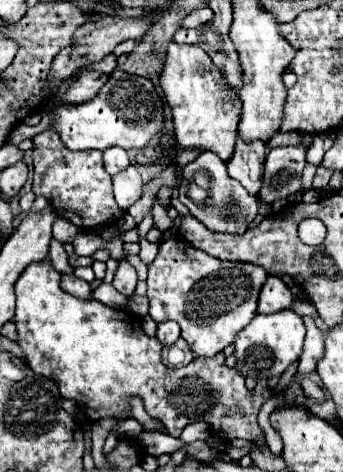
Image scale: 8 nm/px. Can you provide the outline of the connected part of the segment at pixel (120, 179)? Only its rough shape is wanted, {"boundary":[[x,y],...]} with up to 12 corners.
{"boundary":[[135,166],[113,176],[121,210],[141,200],[143,180]]}

